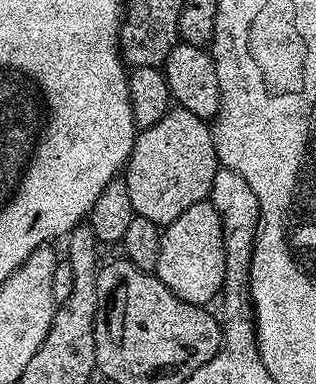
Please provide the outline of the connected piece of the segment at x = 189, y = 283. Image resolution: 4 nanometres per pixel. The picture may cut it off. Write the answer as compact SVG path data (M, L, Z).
M207 201L197 203L176 221L172 221L161 232L160 257L156 274L176 297L180 297L189 303L210 305L222 294L222 282L224 281L224 239L221 233L220 215L216 213L213 205Z

